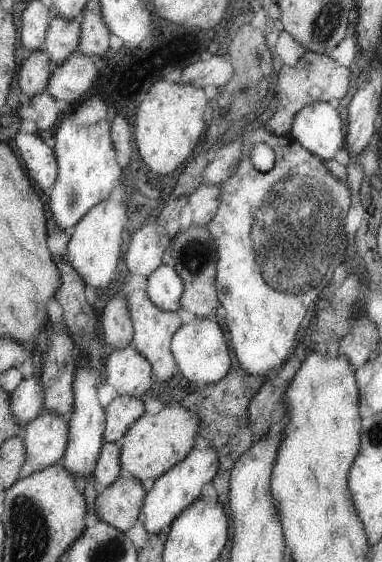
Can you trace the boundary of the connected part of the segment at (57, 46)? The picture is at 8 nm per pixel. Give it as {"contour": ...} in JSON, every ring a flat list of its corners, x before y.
{"contour":[[59,18,50,22,44,48,48,59,57,66,66,63,79,43,79,22]]}

